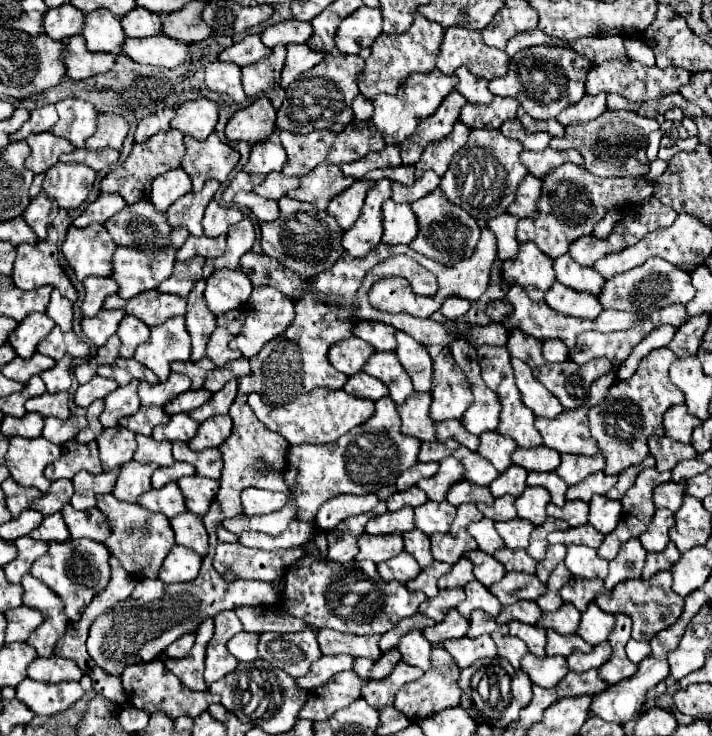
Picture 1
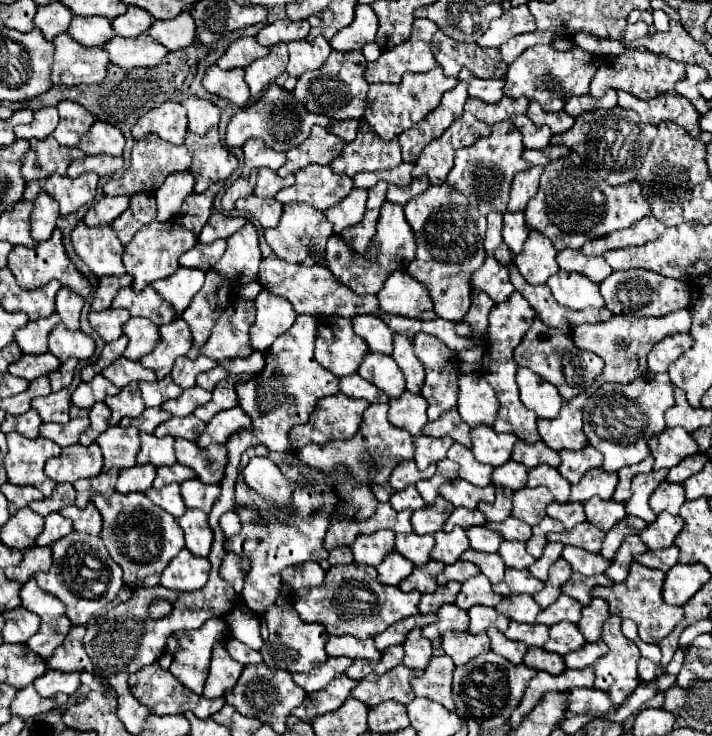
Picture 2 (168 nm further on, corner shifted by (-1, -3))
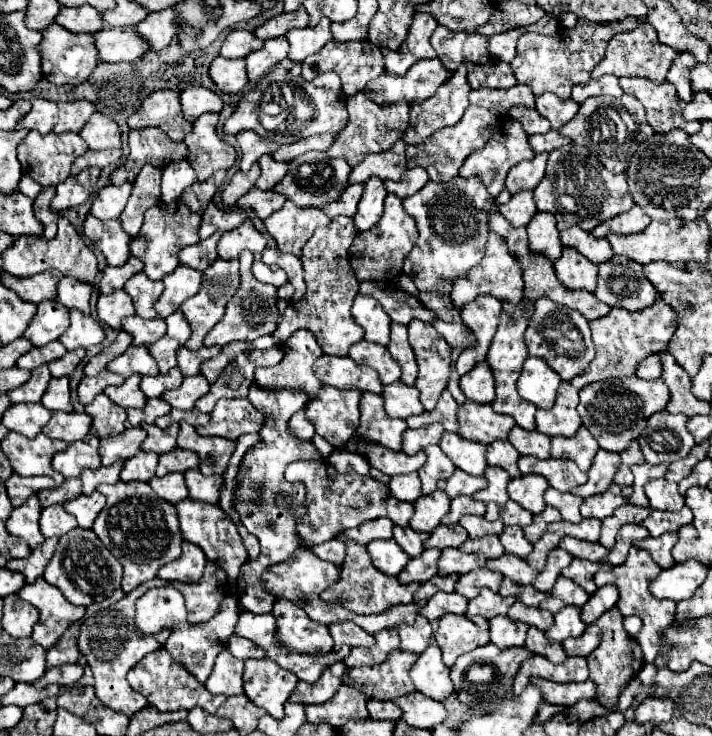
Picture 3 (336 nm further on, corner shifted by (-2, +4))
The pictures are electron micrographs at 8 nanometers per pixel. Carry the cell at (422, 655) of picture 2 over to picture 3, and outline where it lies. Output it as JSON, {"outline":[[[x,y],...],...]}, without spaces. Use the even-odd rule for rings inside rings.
{"outline":[[[416,616],[416,622],[412,626],[400,626],[400,648],[406,652],[422,654],[432,644],[432,626],[424,616]]]}

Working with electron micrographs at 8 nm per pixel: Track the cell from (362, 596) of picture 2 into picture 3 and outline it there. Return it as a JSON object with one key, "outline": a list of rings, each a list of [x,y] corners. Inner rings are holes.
{"outline":[[[348,540],[348,554],[346,554],[344,564],[340,568],[340,578],[332,586],[328,586],[320,594],[320,598],[324,602],[330,602],[330,604],[342,604],[350,612],[368,616],[368,614],[382,614],[382,612],[386,612],[388,608],[392,608],[396,604],[410,604],[416,590],[418,590],[416,582],[412,582],[412,584],[400,584],[398,578],[384,576],[382,572],[378,572],[372,566],[368,550],[364,546]]]}

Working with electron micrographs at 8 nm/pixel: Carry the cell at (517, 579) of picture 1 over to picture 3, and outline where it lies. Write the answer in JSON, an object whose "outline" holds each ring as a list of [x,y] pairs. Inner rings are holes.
{"outline":[[[504,554],[500,556],[500,560],[488,560],[486,566],[514,580],[516,584],[532,584],[538,578],[538,572],[524,558],[518,558],[512,554]]]}

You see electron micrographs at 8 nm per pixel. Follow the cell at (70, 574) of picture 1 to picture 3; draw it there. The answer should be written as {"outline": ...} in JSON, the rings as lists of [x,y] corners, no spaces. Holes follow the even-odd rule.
{"outline":[[[74,528],[58,540],[58,548],[48,568],[44,570],[44,580],[62,590],[62,594],[76,606],[90,606],[94,602],[106,600],[122,580],[122,564],[100,544],[100,538],[92,530]]]}

